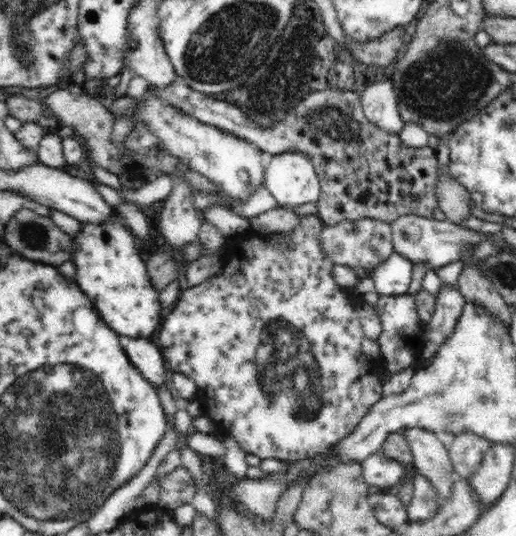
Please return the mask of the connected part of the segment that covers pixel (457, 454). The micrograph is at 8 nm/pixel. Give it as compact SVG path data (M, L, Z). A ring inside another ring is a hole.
M464 431L456 434L448 450L453 470L467 481L480 466L485 452L491 445L489 440L476 436L473 432Z

